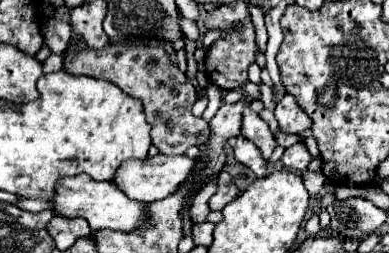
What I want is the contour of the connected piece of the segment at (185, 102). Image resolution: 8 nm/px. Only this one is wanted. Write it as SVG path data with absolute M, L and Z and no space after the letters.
M76 44L64 58L64 70L76 76L86 74L92 78L108 80L128 96L142 100L146 120L152 126L152 144L162 154L184 154L190 146L204 144L210 138L210 124L202 116L192 114L192 106L198 98L196 88L178 70L178 66L172 64L162 48L140 46L136 50L126 50L124 46L110 44L104 50L90 50L82 44Z

